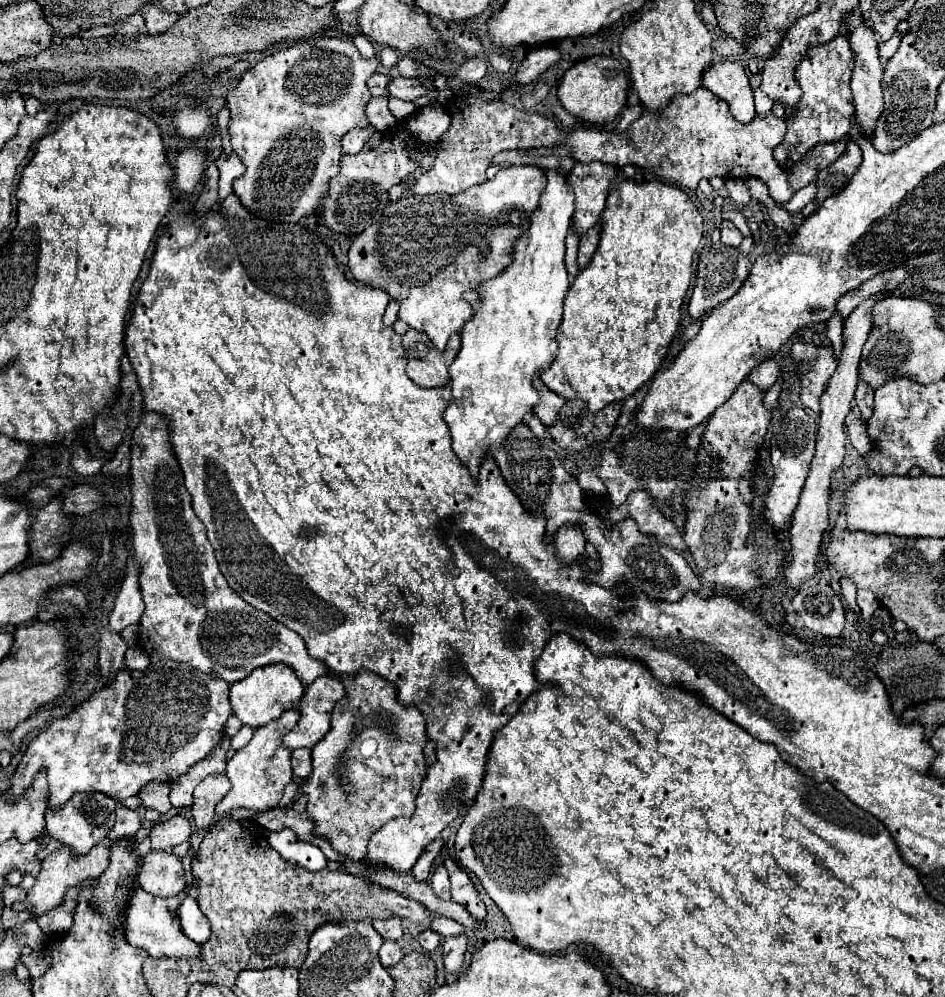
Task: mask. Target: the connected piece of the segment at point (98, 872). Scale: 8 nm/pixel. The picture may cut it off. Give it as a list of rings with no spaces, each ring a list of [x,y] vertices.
[[[96,844],[96,848],[92,848],[92,852],[88,852],[86,856],[76,856],[76,852],[72,852],[70,848],[56,848],[42,860],[42,868],[40,868],[40,874],[36,876],[34,886],[26,892],[24,900],[18,900],[12,904],[12,910],[16,910],[16,912],[30,910],[34,914],[34,918],[38,918],[40,914],[56,908],[62,902],[62,896],[68,888],[72,888],[88,878],[100,878],[104,874],[104,870],[108,868],[108,864],[110,864],[110,846],[108,844]]]

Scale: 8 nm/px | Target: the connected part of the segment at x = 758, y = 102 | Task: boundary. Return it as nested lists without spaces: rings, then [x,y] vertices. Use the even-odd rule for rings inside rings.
[[[760,88],[754,90],[754,106],[758,116],[766,116],[768,112],[772,112],[772,100]]]

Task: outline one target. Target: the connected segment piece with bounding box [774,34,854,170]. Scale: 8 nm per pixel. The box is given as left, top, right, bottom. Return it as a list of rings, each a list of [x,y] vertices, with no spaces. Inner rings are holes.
[[[844,34],[844,36],[834,36],[826,44],[808,48],[806,56],[796,64],[794,78],[796,78],[798,86],[802,88],[802,98],[794,106],[794,116],[790,116],[790,118],[786,116],[788,128],[786,128],[784,142],[774,148],[774,158],[776,158],[780,168],[784,168],[784,170],[792,168],[792,164],[796,164],[818,142],[836,142],[836,140],[840,140],[840,138],[844,138],[848,134],[848,130],[852,126],[852,118],[854,118],[854,100],[852,100],[852,92],[850,92],[852,60],[854,60],[854,52],[852,52],[852,48],[848,44],[848,36]]]

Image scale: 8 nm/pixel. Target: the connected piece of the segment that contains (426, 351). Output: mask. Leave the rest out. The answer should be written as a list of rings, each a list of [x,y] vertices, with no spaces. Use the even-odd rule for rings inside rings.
[[[408,330],[404,334],[404,350],[408,356],[406,374],[412,382],[422,388],[440,388],[448,384],[448,364],[450,360],[434,348],[432,340],[424,332]]]

